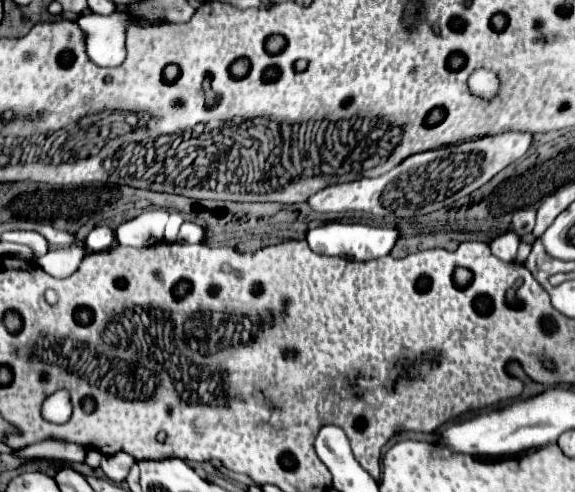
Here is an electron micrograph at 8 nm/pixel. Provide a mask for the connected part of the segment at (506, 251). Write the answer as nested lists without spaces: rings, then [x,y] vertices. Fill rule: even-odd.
[[[503,233],[499,237],[495,237],[489,243],[489,249],[495,257],[499,257],[501,261],[513,261],[515,253],[517,253],[517,245],[519,245],[519,235],[517,233]]]

